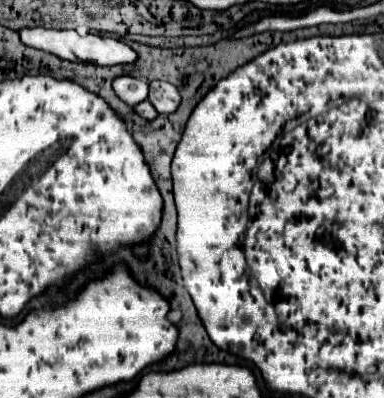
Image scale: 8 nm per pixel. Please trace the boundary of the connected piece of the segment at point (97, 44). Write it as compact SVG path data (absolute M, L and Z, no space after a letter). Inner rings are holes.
M23 28L19 30L19 38L23 44L31 46L31 48L39 48L43 52L51 52L53 56L59 56L61 60L69 60L69 62L85 62L85 64L99 64L99 66L115 66L115 64L131 64L135 62L137 54L123 44L121 40L115 38L105 38L99 34L85 34L79 36L75 30L47 30L47 28Z

